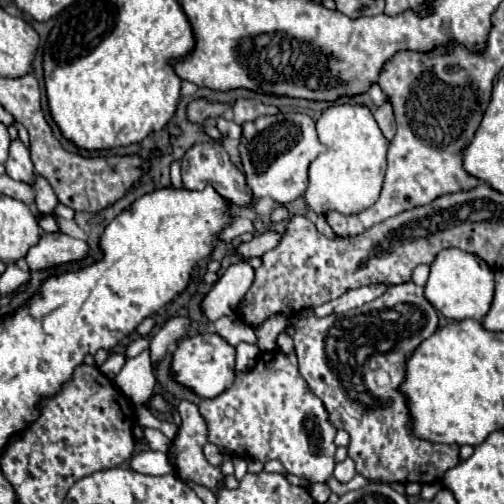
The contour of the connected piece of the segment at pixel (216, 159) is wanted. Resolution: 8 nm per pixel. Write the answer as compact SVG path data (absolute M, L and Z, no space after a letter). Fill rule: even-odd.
M208 141L198 143L186 151L182 157L182 181L186 189L204 189L206 185L212 185L232 207L248 207L252 203L252 193L246 185L244 173L230 161L230 155L222 147L220 141Z

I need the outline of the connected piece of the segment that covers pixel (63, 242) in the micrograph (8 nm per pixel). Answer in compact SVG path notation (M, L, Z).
M56 231L56 233L40 235L40 241L32 249L28 249L24 259L32 271L40 271L52 265L80 261L86 255L88 255L86 241L80 241L62 231Z

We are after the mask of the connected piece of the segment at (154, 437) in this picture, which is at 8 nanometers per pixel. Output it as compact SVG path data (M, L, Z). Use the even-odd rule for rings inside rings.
M144 429L144 439L148 441L152 451L166 453L168 447L170 447L170 439L162 431L158 431L158 429Z

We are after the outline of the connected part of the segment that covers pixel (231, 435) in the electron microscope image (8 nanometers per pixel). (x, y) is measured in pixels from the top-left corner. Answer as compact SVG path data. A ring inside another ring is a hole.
M266 351L258 355L256 365L250 371L238 371L236 379L230 389L226 389L222 395L214 399L202 399L200 401L200 415L206 421L208 429L208 441L216 447L222 447L224 451L238 455L238 457L254 457L262 463L270 459L278 459L288 473L294 473L308 481L306 489L310 489L316 483L328 483L334 471L334 437L336 427L332 421L328 421L328 411L324 409L324 403L304 385L304 377L300 377L296 355L284 355L280 351Z

